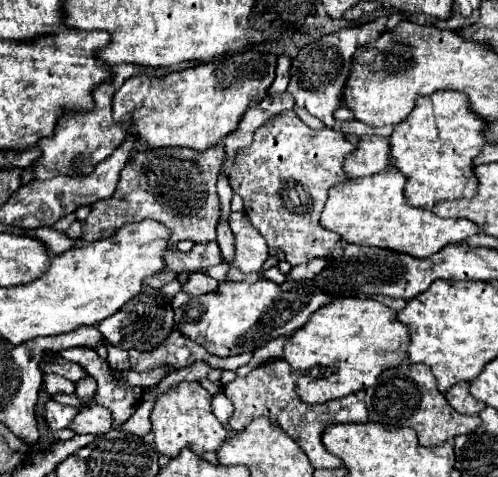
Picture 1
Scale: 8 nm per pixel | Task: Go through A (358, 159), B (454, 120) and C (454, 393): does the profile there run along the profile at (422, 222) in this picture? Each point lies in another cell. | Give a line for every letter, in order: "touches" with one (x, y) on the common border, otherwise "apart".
A: touches (369, 175)
B: touches (404, 190)
C: apart

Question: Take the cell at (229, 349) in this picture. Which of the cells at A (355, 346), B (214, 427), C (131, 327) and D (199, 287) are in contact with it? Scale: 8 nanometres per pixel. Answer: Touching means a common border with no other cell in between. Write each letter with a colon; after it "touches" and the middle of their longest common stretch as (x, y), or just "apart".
A: touches (306, 321)
B: apart
C: touches (173, 313)
D: touches (200, 295)

